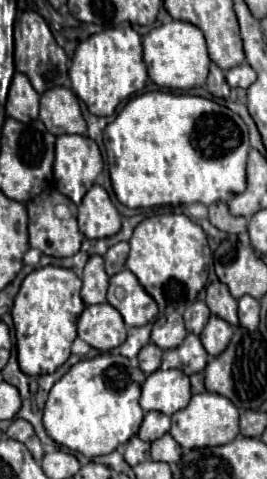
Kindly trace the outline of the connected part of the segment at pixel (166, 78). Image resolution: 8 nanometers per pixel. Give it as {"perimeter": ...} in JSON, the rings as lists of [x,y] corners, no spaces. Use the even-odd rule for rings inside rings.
{"perimeter":[[[170,21],[166,25],[154,27],[142,39],[144,47],[144,63],[148,67],[150,79],[164,89],[192,89],[202,87],[208,77],[210,57],[206,51],[206,41],[202,31],[188,21]]]}

